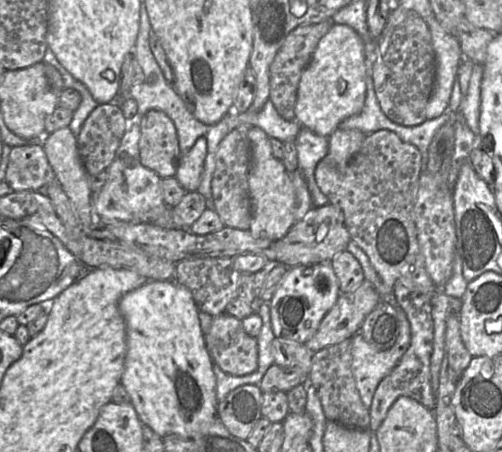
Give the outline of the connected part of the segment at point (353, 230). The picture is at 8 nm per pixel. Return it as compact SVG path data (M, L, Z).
M378 130L367 134L362 147L345 167L337 167L327 154L317 166L315 179L329 203L342 210L351 240L368 255L382 282L391 289L396 282L401 282L412 290L433 297L437 288L426 271L413 216L421 171L422 156L416 146L403 141L391 130Z

